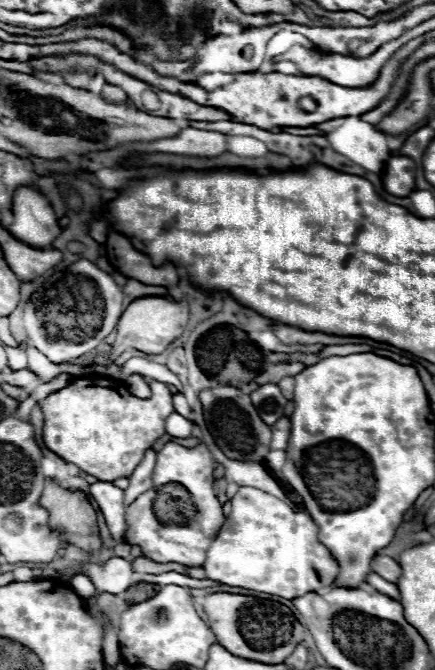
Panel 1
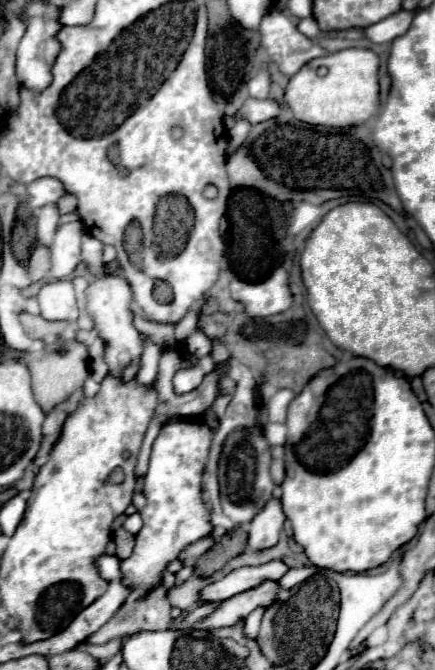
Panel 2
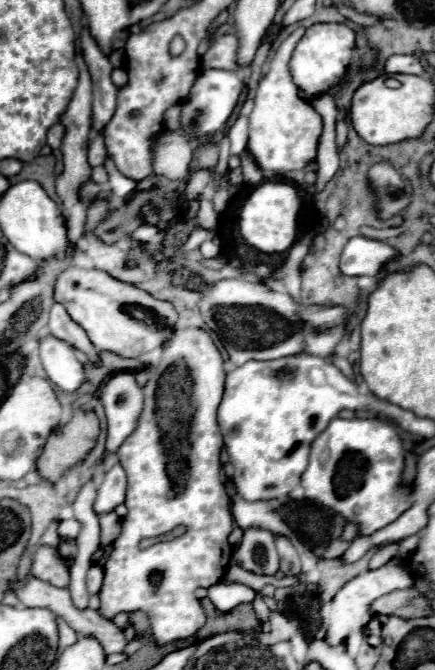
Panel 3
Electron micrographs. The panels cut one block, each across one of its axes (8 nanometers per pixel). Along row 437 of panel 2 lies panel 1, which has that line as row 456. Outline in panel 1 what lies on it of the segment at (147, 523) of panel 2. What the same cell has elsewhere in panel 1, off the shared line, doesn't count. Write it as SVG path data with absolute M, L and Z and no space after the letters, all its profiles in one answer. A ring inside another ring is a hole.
M168 442L158 452L152 490L140 494L126 510L126 542L138 544L142 554L154 562L176 562L202 566L206 550L224 524L222 504L214 494L214 458L204 444L184 448Z

